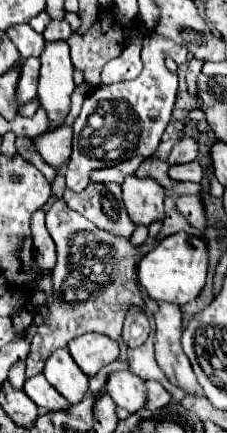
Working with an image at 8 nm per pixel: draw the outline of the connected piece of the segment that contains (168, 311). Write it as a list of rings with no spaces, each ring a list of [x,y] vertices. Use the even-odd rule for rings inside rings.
[[[156,301],[156,361],[166,377],[182,387],[188,395],[200,395],[200,385],[192,371],[192,365],[182,351],[182,313],[174,303]]]

